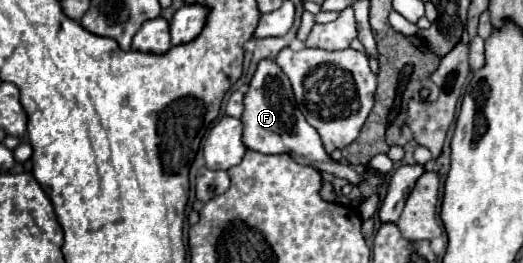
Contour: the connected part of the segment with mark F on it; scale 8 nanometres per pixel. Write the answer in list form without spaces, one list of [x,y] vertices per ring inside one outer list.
[[[261,60],[257,66],[257,72],[249,84],[249,90],[243,100],[243,144],[249,150],[261,152],[261,154],[289,154],[293,160],[305,166],[313,166],[321,172],[329,172],[337,178],[345,178],[351,184],[361,184],[365,178],[363,174],[355,172],[349,164],[341,164],[331,160],[331,156],[325,152],[319,132],[305,120],[301,110],[297,108],[289,78],[281,72],[281,68],[275,64],[275,60]]]

